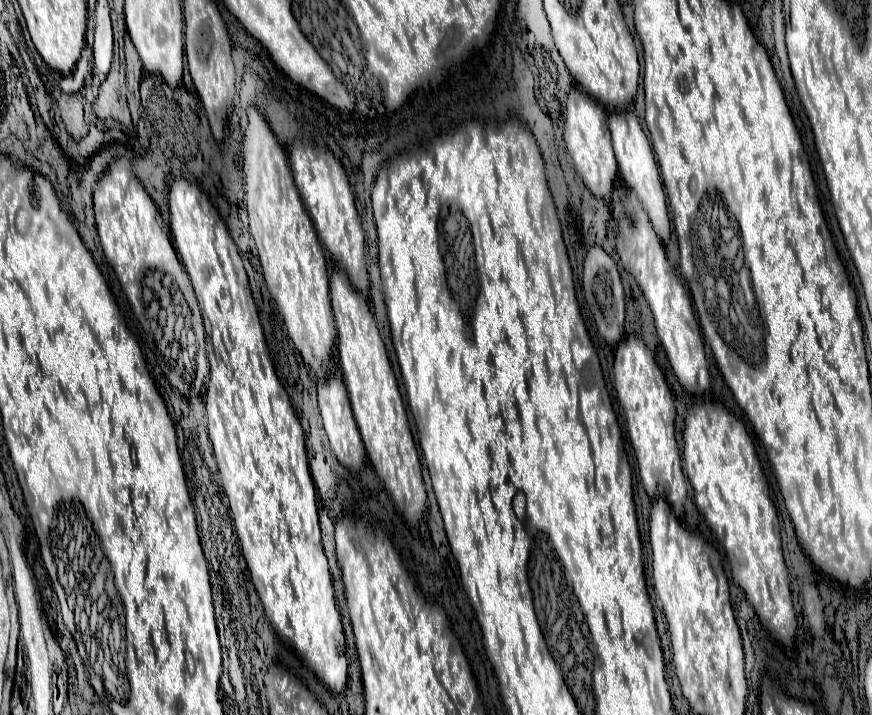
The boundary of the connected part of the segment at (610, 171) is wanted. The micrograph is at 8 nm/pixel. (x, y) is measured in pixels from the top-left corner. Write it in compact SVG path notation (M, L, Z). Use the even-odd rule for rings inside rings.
M572 87L568 97L566 97L566 123L564 123L564 143L566 149L574 161L576 171L584 179L586 187L596 195L606 201L610 201L612 185L618 175L618 165L616 157L612 151L612 141L610 141L610 131L606 123L606 111L604 107L594 101L592 97L586 97L578 87Z

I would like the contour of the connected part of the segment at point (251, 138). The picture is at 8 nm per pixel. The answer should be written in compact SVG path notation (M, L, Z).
M256 107L248 109L248 129L242 137L242 157L246 185L244 201L266 287L274 297L278 311L284 315L288 335L302 353L304 363L308 363L316 379L322 381L330 375L330 355L336 339L326 259L310 215L306 213L294 185L286 151L280 147L266 117Z

